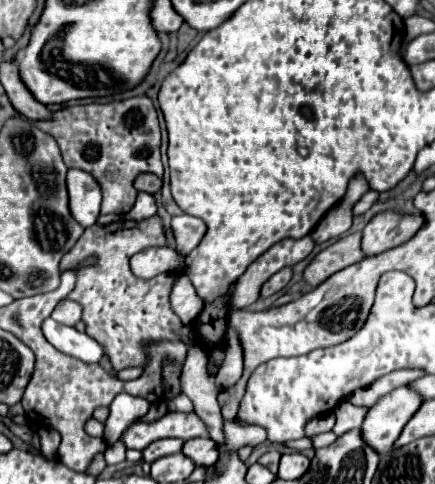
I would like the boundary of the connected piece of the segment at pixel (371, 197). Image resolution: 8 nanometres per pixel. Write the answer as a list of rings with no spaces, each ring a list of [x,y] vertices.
[[[370,190],[366,193],[353,208],[354,215],[361,215],[365,213],[376,202],[376,191]]]

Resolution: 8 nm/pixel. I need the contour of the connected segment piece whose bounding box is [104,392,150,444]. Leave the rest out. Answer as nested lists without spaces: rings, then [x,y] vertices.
[[[118,394],[114,402],[110,404],[110,416],[104,422],[104,440],[106,444],[116,442],[122,432],[138,418],[142,418],[150,408],[150,402],[146,398],[138,398],[132,394]]]

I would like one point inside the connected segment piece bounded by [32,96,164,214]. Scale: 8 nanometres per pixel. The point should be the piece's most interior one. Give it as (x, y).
(115, 142)

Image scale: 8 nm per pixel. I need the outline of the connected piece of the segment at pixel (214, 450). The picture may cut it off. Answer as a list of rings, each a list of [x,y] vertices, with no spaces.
[[[192,438],[184,442],[182,454],[186,454],[196,466],[212,466],[218,460],[218,446],[212,438]]]

